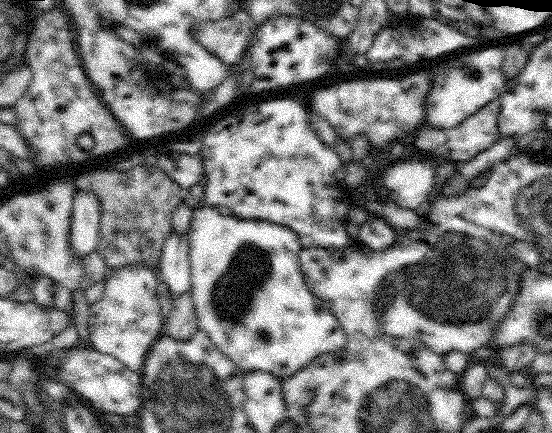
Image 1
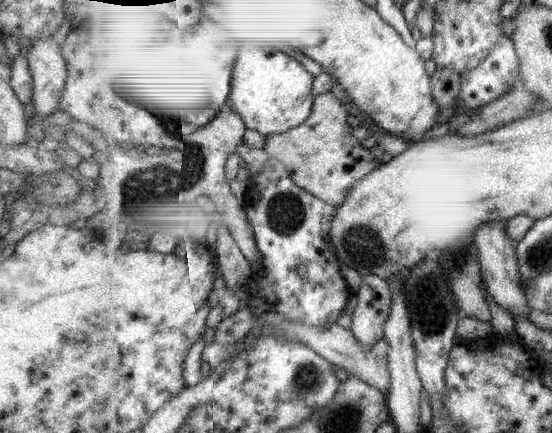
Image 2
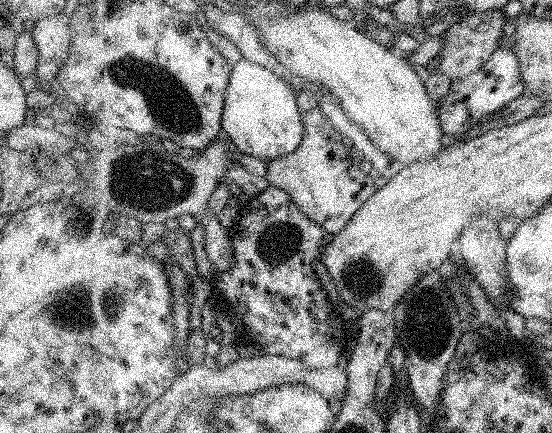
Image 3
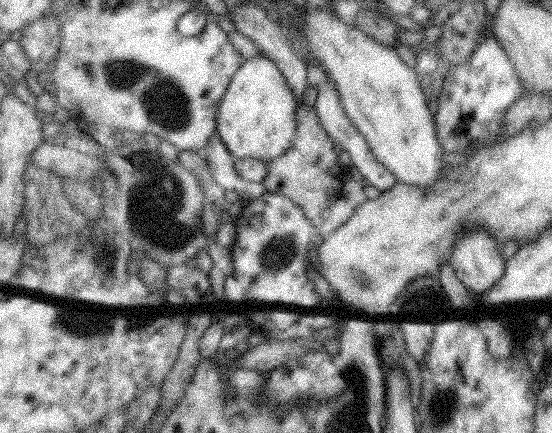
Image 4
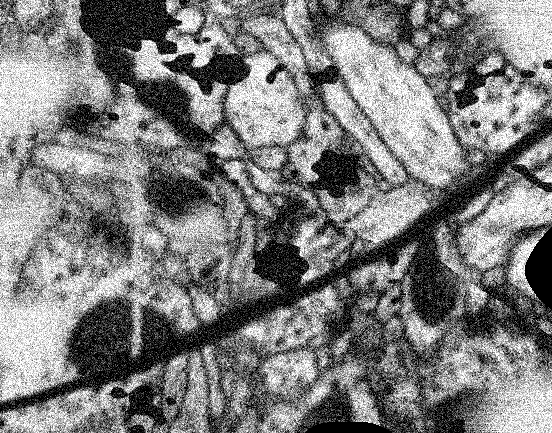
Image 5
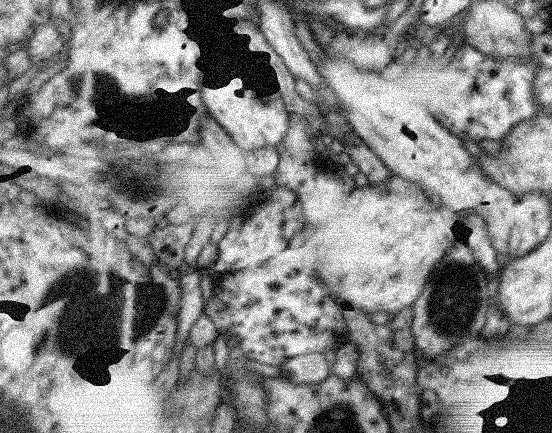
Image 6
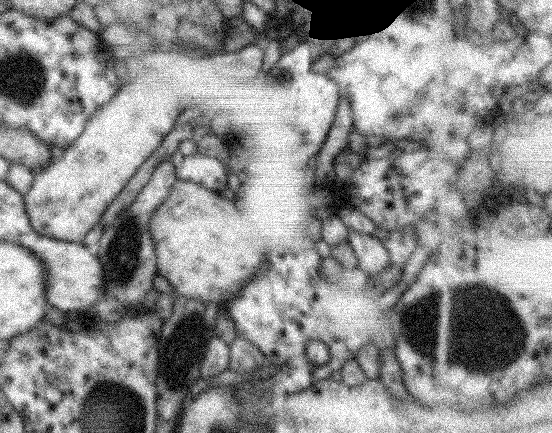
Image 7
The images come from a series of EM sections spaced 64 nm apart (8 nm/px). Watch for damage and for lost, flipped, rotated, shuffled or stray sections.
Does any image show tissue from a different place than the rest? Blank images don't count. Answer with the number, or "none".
1

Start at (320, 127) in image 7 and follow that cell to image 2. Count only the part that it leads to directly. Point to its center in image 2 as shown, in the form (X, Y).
(274, 94)

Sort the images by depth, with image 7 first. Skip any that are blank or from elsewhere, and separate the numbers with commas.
7, 6, 5, 4, 3, 2

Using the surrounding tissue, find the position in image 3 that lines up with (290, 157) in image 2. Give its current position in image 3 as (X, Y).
(294, 186)

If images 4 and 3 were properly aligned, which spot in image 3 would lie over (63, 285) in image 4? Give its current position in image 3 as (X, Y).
(36, 245)

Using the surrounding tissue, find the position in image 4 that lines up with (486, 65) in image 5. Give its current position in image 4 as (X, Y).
(476, 51)

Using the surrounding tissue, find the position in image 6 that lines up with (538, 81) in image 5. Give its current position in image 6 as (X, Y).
(511, 70)

